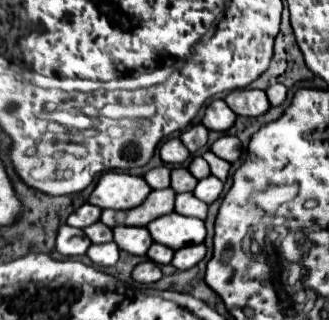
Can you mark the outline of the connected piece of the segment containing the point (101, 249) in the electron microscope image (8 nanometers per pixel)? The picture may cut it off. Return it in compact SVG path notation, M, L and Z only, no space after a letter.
M107 242L107 244L93 244L87 250L87 256L93 264L97 266L113 266L119 260L119 248L115 242Z

